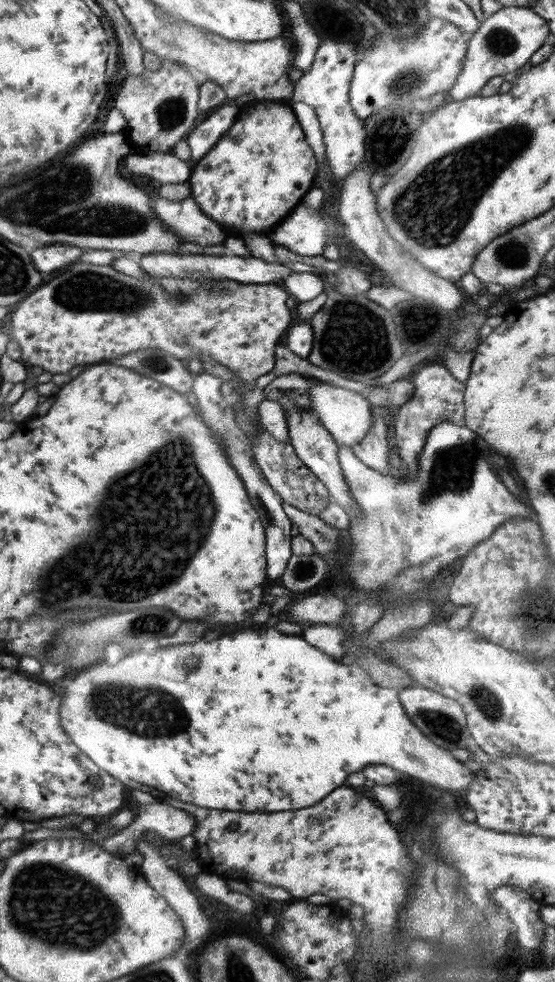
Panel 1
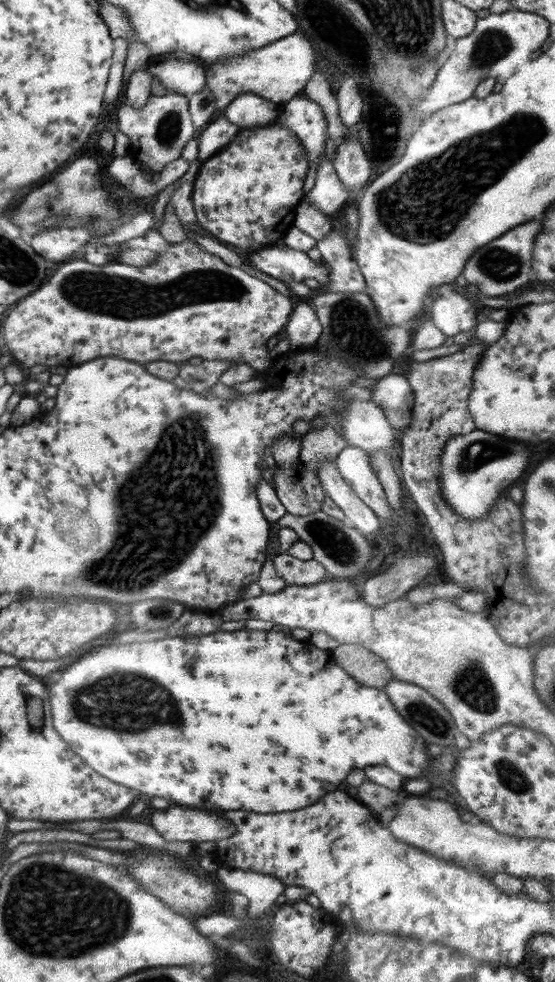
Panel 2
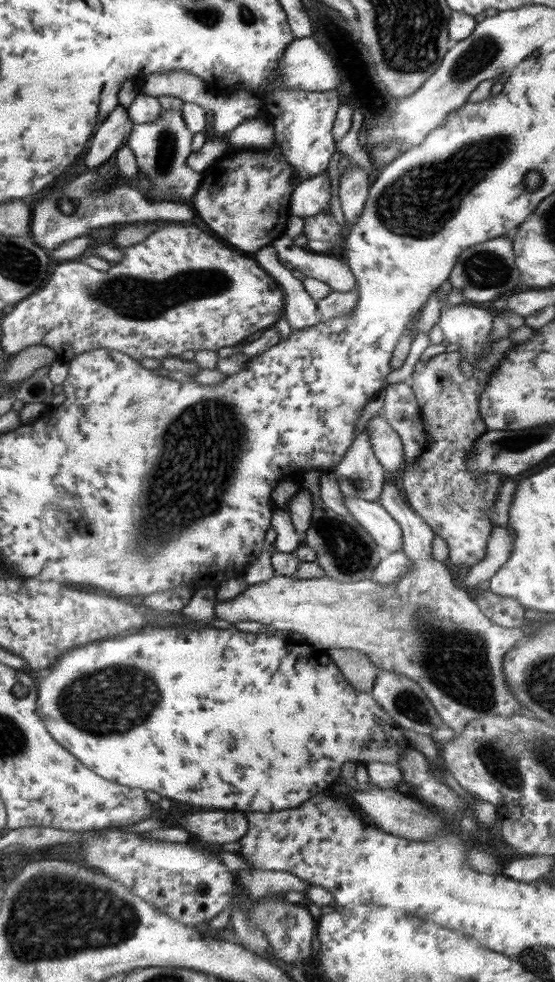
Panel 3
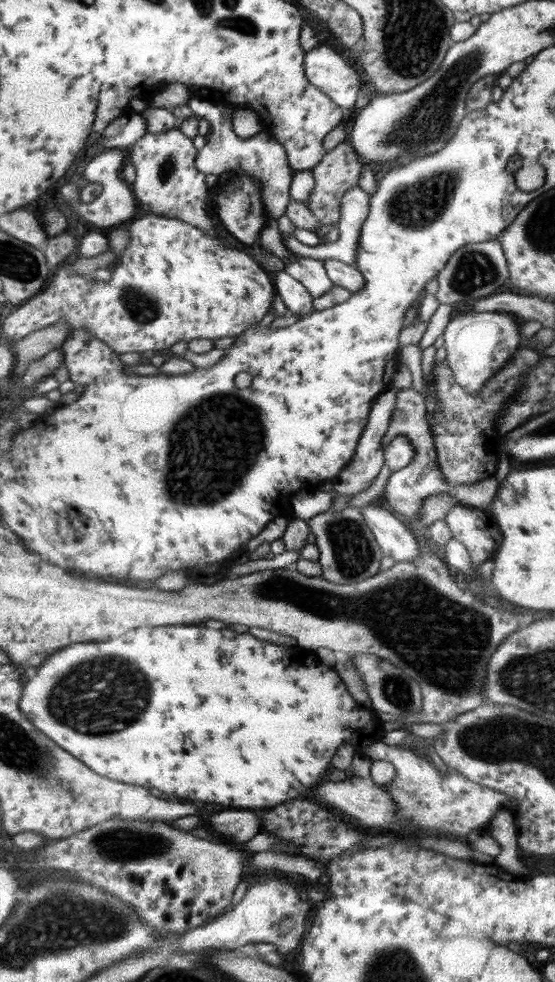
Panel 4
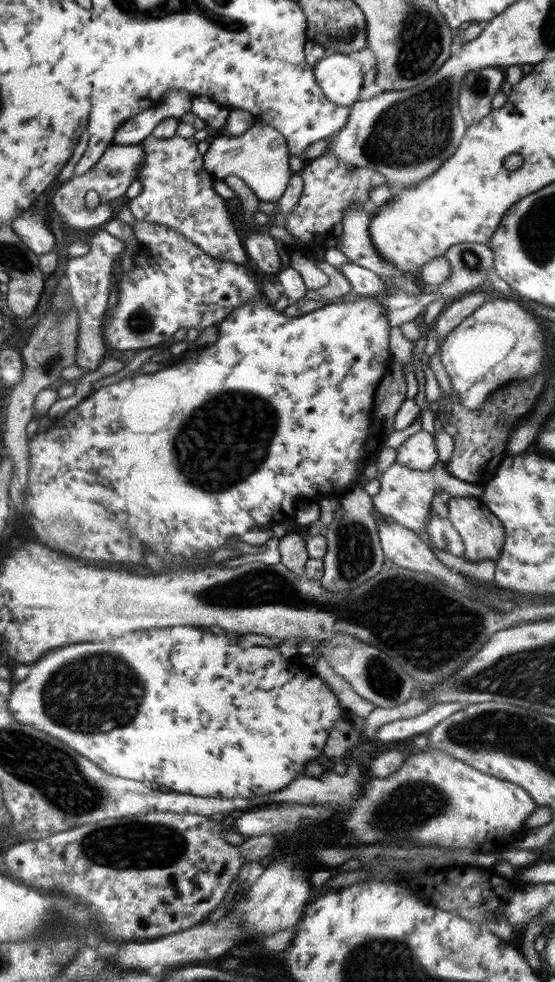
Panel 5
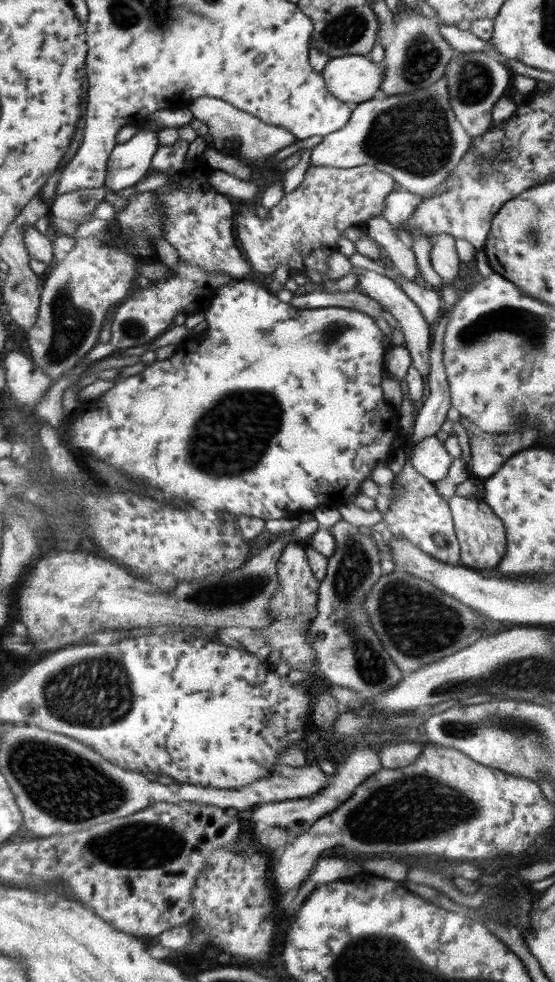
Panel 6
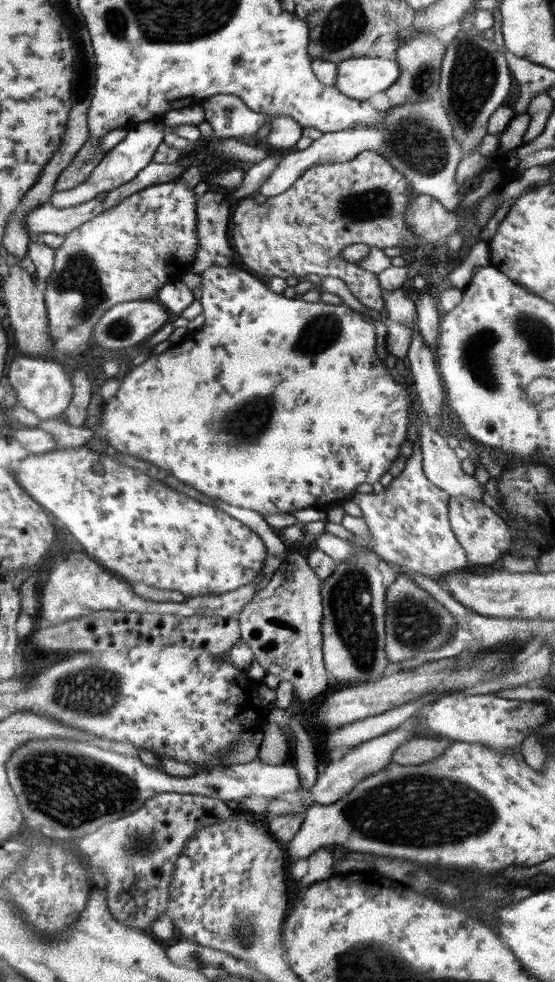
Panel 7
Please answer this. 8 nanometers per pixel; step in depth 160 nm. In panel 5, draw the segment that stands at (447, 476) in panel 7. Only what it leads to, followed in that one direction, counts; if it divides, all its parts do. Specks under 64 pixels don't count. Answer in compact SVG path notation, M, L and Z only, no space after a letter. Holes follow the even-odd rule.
M422 429L404 440L396 452L396 463L420 472L428 472L440 462L433 435Z

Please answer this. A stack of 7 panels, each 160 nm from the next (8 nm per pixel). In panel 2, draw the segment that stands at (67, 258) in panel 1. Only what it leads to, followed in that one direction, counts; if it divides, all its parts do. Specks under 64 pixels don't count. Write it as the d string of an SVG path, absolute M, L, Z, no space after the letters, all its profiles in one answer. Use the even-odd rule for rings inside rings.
M87 222L82 228L51 226L35 234L34 238L30 240L30 244L46 260L61 264L66 262L66 258L70 258L74 252L78 252L82 248L82 244L92 241L90 233L92 226L92 222Z

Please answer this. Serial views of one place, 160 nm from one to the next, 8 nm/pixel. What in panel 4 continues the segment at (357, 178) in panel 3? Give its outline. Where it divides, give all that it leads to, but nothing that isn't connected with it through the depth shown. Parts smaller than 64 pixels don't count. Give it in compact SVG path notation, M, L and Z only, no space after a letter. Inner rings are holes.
M358 185L347 190L340 199L339 239L335 242L319 243L315 247L304 245L294 234L282 234L286 248L292 254L318 260L334 259L349 265L356 262L360 231L369 213L369 197Z

